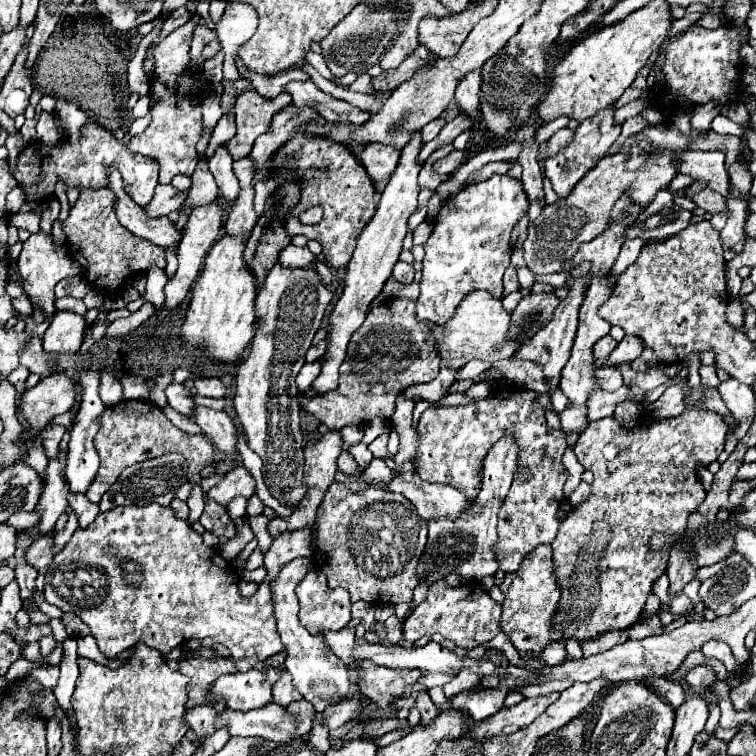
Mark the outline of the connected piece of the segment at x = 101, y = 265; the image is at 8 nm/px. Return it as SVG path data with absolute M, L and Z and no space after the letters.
M84 189L76 205L70 209L68 219L62 223L62 231L68 237L68 247L74 255L74 261L80 263L86 279L96 289L104 289L106 293L116 293L126 277L146 271L150 265L166 267L164 249L132 235L126 227L122 227L112 207L114 193L110 189Z

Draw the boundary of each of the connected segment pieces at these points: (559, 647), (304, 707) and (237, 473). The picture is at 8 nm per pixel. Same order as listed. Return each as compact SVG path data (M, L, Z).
M555 641L547 645L540 655L532 658L522 658L527 664L530 660L543 658L548 665L556 665L560 663L566 656L567 651L563 641Z
M302 699L302 701L290 703L288 709L290 709L292 713L298 711L298 715L302 717L302 725L298 725L298 737L306 735L306 733L310 731L310 727L312 727L312 713L314 713L314 707L312 707L306 699Z
M240 465L236 469L232 469L230 473L226 473L226 477L208 491L208 499L218 505L228 505L238 495L252 497L254 487L256 487L256 483L254 483L250 471Z

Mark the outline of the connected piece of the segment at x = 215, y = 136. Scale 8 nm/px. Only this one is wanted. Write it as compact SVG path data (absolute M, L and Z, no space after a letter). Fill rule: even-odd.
M224 113L221 120L214 128L208 149L206 149L206 153L204 153L204 159L202 159L202 161L204 161L204 163L208 163L208 161L212 159L212 155L214 155L214 149L216 149L219 144L227 142L233 138L235 134L236 123L234 113Z

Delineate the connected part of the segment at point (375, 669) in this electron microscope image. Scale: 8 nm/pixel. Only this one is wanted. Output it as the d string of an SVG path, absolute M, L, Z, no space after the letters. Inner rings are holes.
M362 661L360 669L362 669L364 697L372 699L380 707L390 707L392 699L402 697L404 687L414 683L421 676L419 669L412 669L409 671L409 679L406 679L396 669L380 667L380 665L374 665L372 661L368 661L368 665L364 665Z

